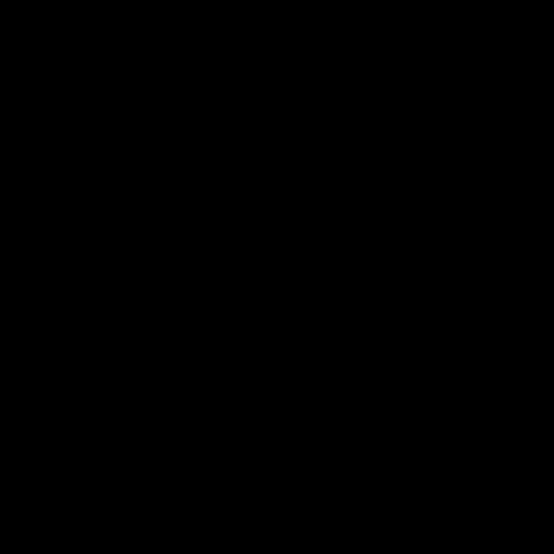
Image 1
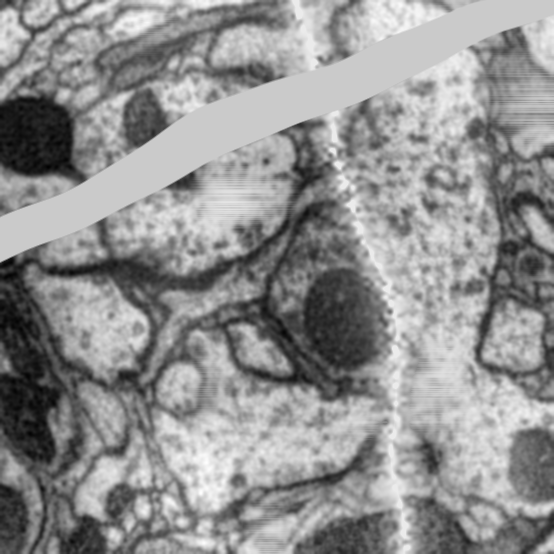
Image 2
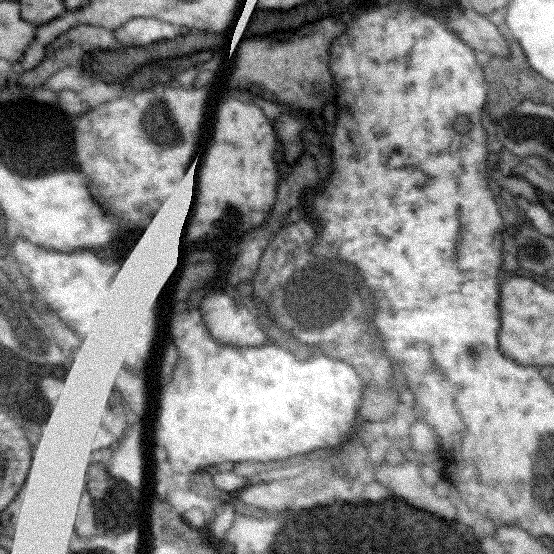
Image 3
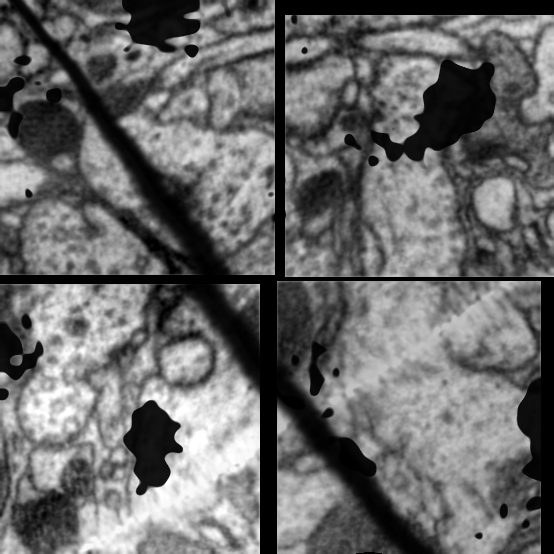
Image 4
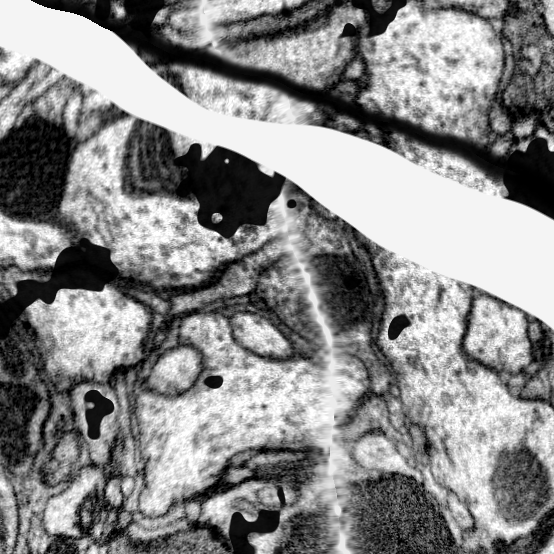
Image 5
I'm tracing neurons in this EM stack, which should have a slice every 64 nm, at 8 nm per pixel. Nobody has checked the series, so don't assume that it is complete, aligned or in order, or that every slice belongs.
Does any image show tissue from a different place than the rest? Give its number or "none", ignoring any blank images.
none

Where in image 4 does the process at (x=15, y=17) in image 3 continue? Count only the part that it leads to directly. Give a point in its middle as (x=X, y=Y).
(x=0, y=56)

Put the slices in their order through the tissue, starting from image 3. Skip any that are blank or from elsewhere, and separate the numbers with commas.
3, 2, 5, 4

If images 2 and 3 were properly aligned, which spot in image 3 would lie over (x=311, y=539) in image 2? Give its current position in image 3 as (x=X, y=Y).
(x=306, y=514)

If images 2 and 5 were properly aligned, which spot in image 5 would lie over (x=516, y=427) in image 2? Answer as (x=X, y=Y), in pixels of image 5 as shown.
(x=497, y=432)

